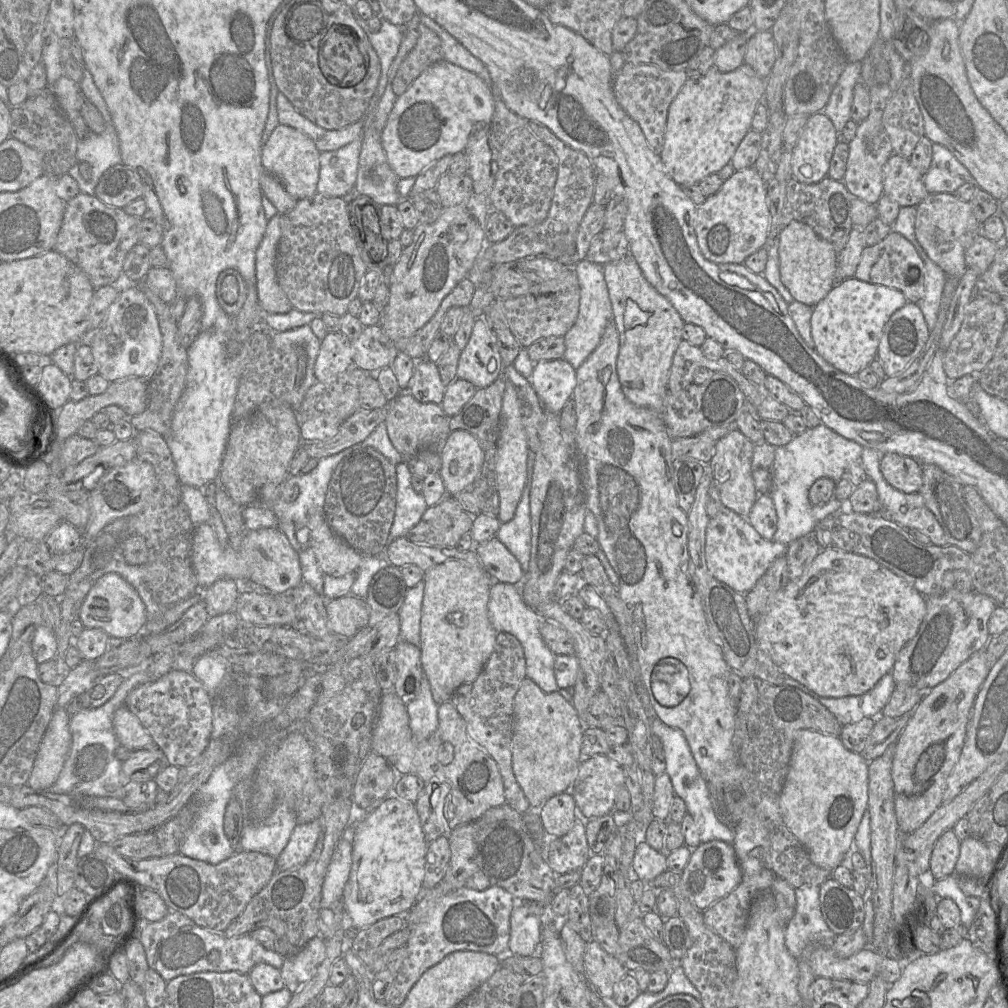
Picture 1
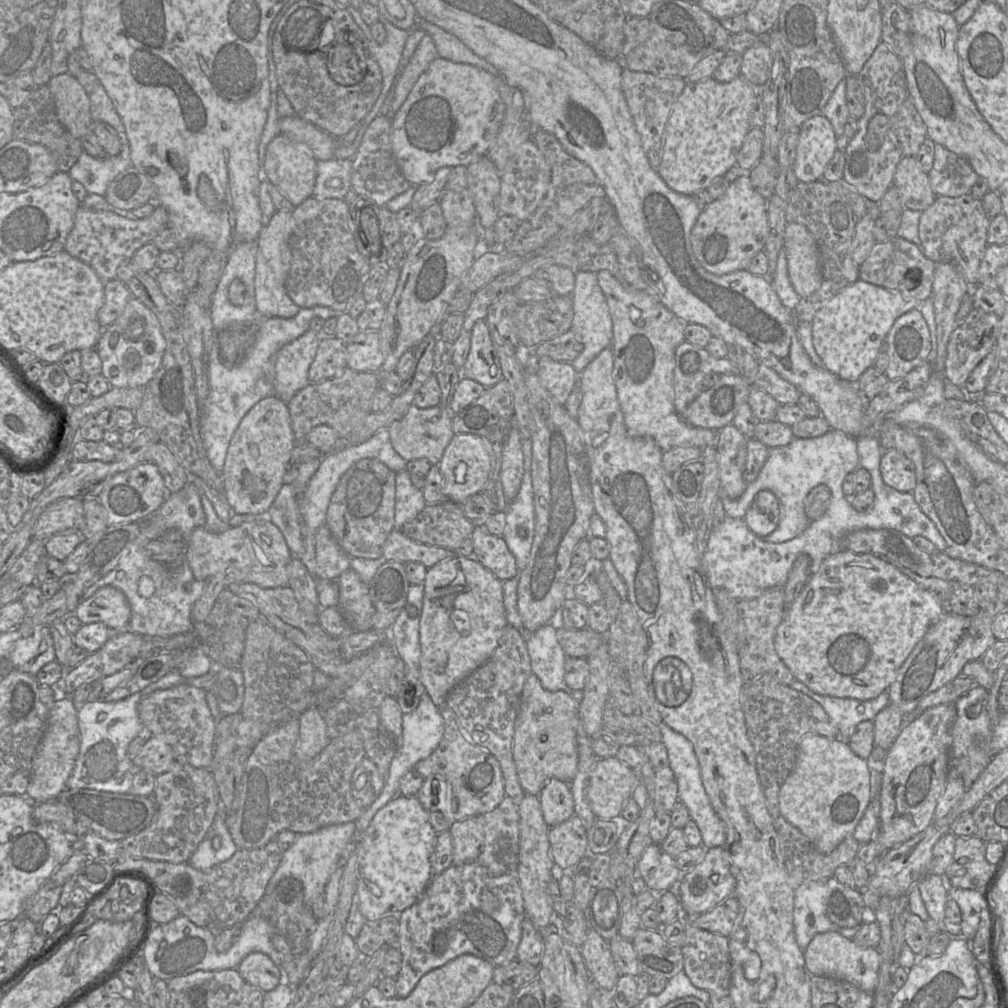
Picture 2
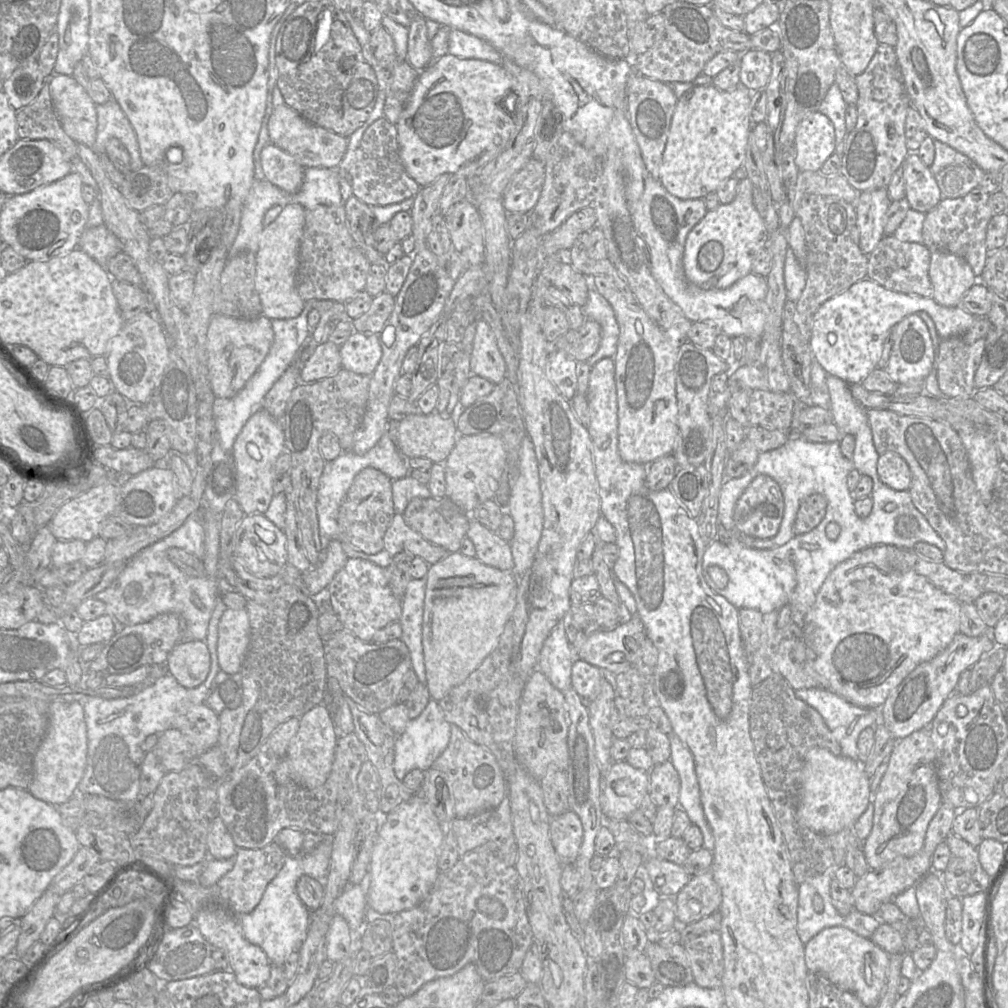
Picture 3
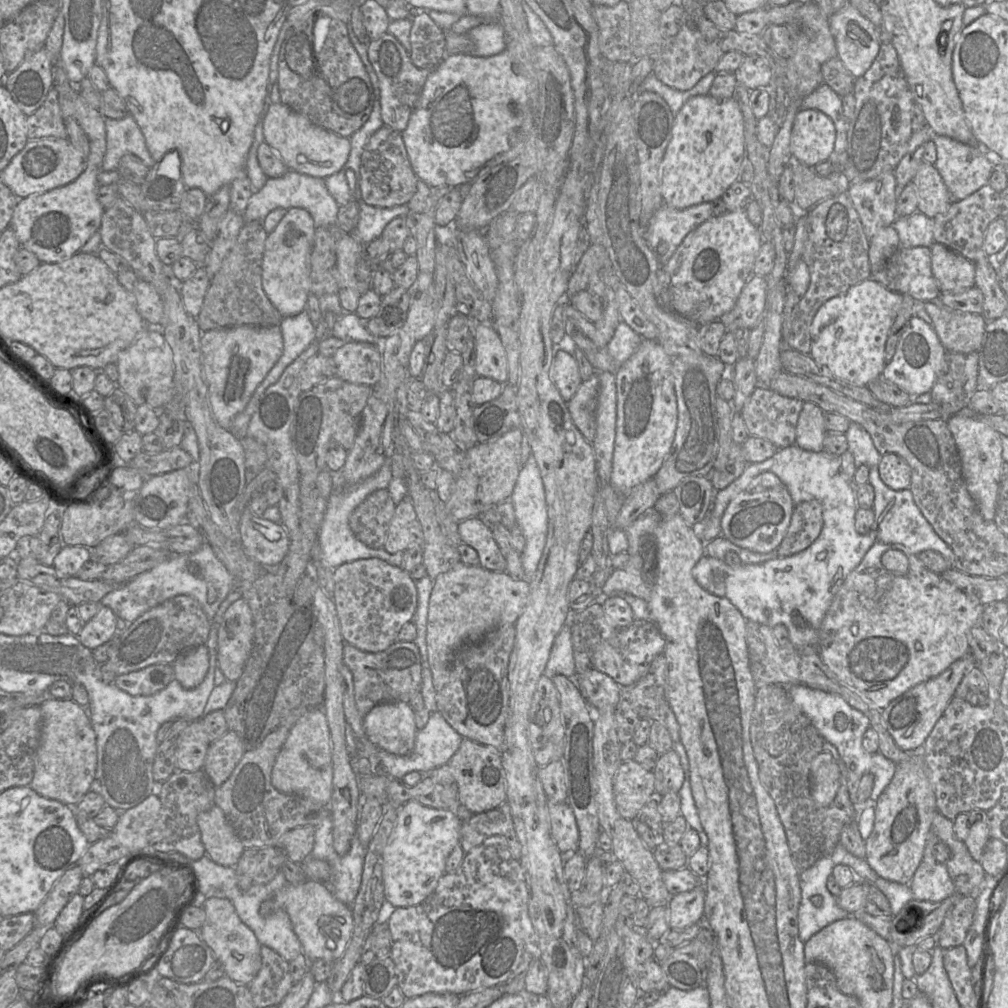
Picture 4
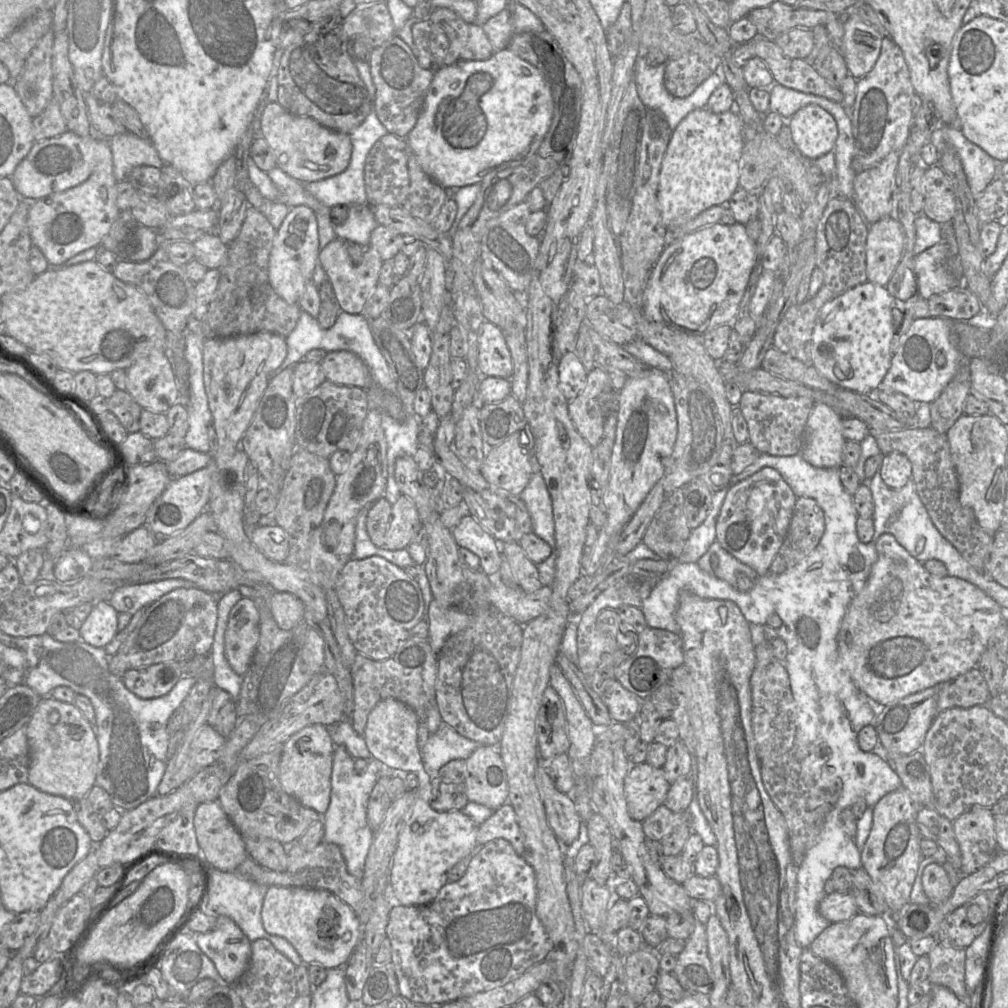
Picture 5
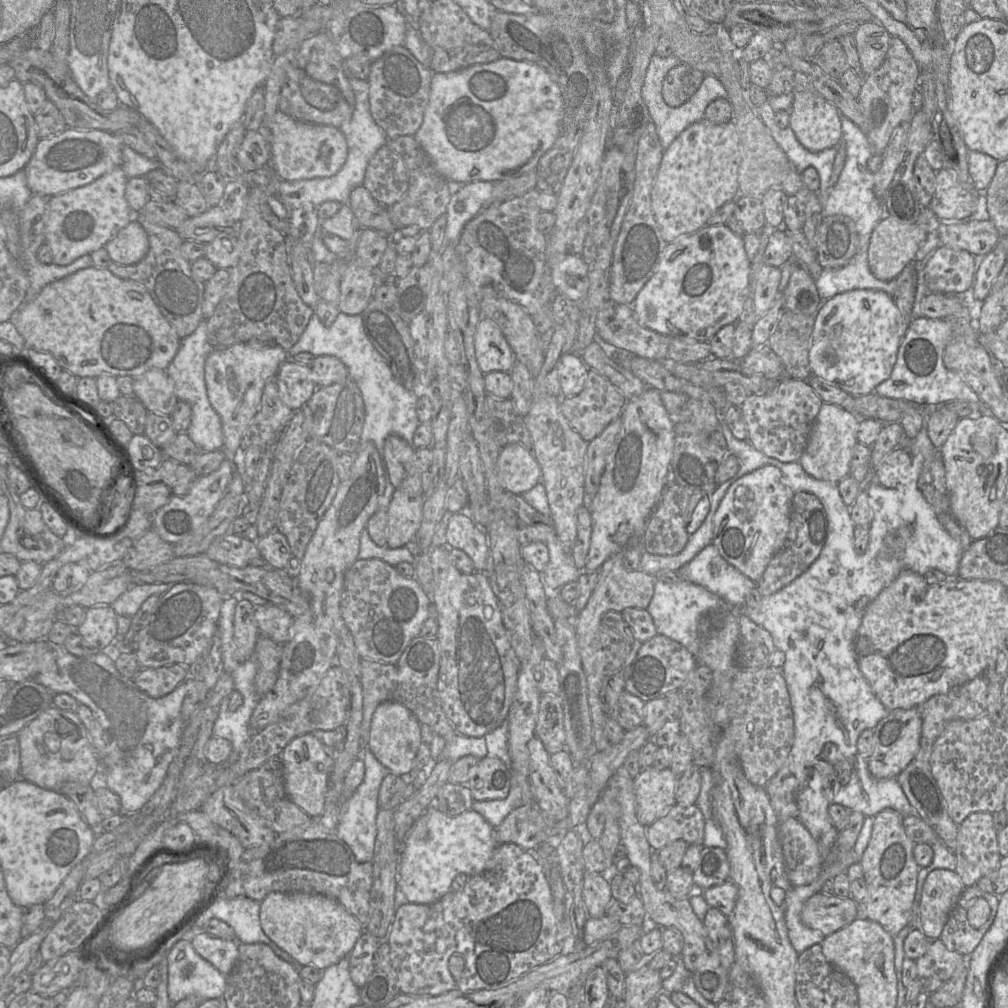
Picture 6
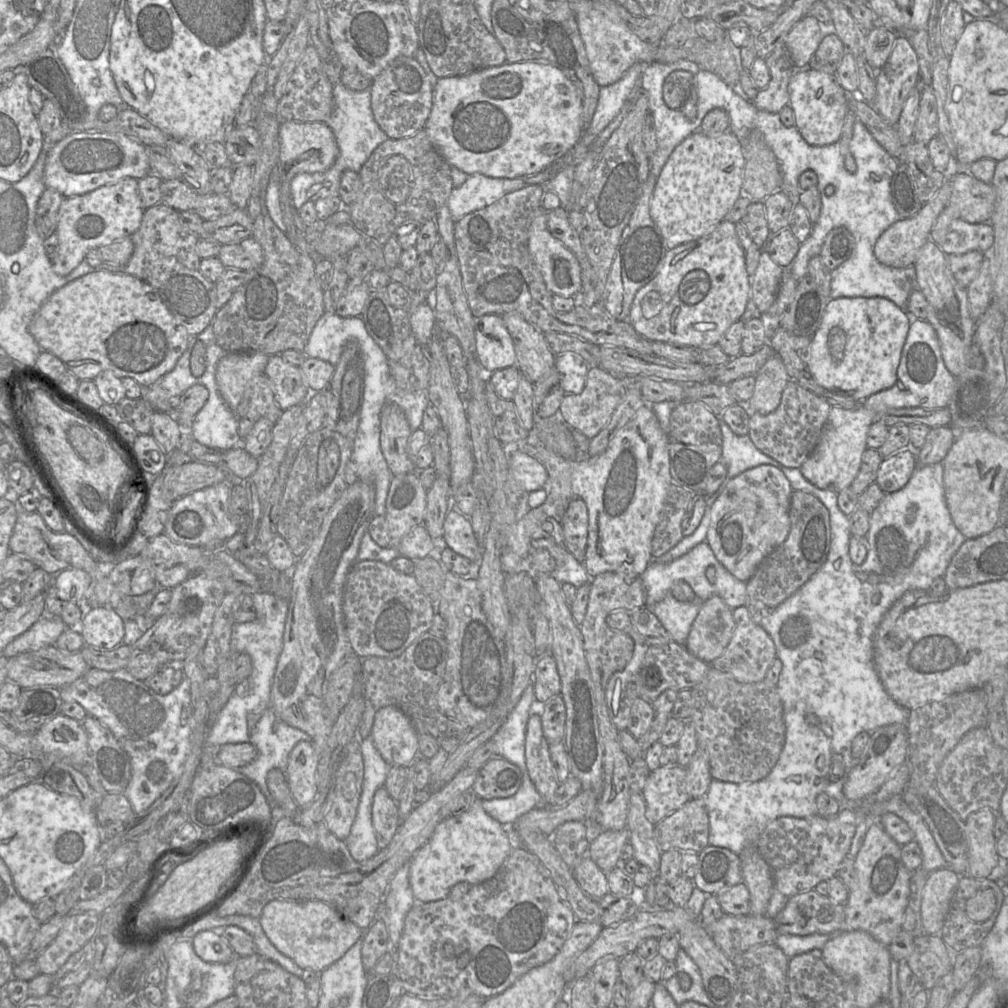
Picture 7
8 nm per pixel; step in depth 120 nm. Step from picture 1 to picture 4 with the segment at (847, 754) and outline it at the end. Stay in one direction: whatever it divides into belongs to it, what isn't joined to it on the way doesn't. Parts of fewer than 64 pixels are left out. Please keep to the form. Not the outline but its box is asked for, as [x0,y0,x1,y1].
[810,752,840,807]

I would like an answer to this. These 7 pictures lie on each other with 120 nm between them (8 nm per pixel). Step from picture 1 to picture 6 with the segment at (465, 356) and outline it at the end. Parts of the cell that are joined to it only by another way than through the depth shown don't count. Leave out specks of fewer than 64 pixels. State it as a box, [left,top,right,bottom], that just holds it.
[475,317,516,374]

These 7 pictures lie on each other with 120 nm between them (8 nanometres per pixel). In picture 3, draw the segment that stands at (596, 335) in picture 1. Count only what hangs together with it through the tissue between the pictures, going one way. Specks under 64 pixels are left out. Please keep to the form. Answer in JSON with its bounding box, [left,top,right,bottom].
[581,280,619,367]

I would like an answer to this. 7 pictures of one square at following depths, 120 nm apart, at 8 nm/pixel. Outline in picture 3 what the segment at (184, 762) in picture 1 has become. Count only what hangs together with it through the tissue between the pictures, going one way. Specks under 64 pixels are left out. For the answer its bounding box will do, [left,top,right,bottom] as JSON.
[170,703,219,756]

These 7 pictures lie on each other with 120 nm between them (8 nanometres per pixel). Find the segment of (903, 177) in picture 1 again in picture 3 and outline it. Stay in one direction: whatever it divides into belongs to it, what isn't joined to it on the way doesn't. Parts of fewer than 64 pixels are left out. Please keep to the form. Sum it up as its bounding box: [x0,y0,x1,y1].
[903,153,942,213]

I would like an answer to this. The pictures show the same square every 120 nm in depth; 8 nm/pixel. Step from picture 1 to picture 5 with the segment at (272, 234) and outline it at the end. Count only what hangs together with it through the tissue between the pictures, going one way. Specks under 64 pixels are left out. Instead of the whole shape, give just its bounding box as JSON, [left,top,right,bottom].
[269,205,320,304]

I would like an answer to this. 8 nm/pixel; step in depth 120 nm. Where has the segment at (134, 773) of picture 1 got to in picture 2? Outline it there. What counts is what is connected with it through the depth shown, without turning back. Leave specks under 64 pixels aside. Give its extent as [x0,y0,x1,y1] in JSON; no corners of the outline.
[132,736,176,776]

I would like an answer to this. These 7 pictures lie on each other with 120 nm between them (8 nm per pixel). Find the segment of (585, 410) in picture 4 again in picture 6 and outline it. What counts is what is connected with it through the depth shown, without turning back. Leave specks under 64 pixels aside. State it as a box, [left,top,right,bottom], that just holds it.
[560,369,626,443]

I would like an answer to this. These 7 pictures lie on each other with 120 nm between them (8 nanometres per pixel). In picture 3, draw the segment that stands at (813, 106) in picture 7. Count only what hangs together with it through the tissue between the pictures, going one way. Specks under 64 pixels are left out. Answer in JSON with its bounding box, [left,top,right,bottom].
[794,112,836,172]

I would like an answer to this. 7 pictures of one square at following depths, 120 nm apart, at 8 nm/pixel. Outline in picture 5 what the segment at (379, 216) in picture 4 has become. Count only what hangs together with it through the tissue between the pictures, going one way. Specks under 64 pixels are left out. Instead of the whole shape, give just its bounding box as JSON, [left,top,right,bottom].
[334,204,378,246]

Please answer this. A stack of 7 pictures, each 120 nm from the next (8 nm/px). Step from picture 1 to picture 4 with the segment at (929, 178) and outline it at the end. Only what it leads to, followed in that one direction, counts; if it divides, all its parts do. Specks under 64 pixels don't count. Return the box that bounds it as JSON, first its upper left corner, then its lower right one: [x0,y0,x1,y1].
[933,135,995,201]

